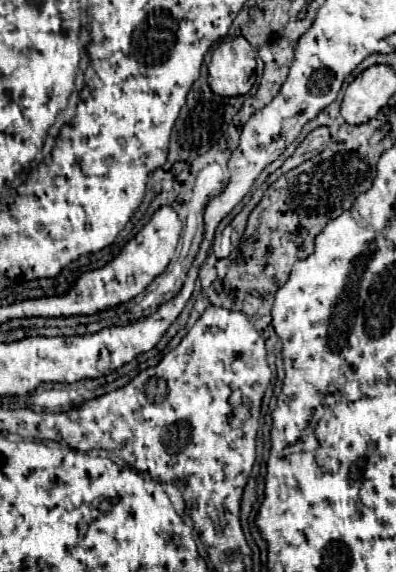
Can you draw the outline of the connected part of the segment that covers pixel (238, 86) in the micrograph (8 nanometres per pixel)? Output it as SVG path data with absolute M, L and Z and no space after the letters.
M234 37L222 41L208 65L208 83L216 95L222 97L236 97L246 95L254 81L256 69L256 51L244 37Z

